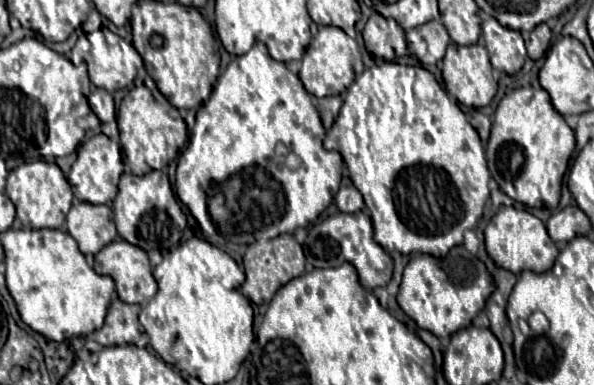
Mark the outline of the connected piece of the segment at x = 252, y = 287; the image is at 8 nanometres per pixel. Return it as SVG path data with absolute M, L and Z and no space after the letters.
M293 234L277 236L275 240L259 240L251 244L243 256L243 268L245 268L245 282L243 282L243 294L255 302L265 304L271 302L275 292L285 286L289 280L301 276L305 272L305 256L299 242L293 238Z

